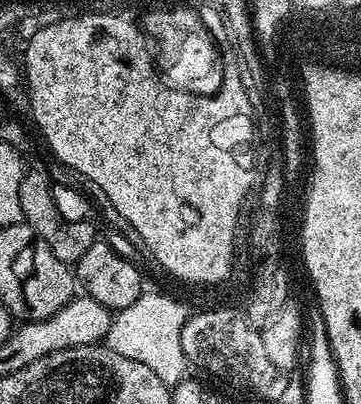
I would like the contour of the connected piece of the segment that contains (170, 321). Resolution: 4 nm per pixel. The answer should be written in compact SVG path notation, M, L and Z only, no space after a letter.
M143 292L137 300L128 304L128 308L113 315L104 344L112 352L128 356L128 360L148 364L148 368L152 368L152 372L156 372L166 386L173 388L188 374L188 363L181 348L181 329L191 314L191 308L166 294Z

